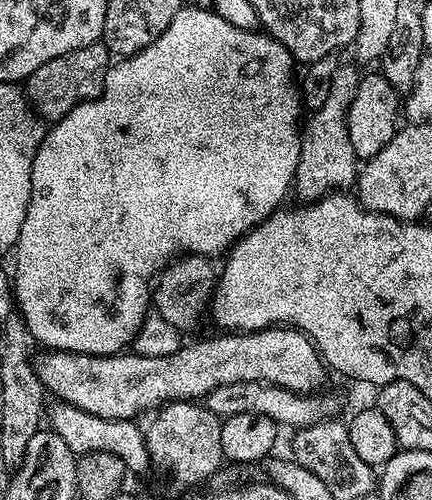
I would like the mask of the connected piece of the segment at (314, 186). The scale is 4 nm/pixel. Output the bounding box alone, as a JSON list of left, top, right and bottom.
[293,67,361,202]

